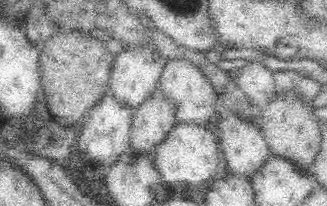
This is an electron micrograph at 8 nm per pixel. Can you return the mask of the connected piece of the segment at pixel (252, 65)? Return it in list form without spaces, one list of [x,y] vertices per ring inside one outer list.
[[[247,61],[244,67],[236,72],[234,78],[236,88],[246,96],[249,103],[260,108],[272,100],[272,94],[276,88],[274,72],[268,68],[265,61]]]

